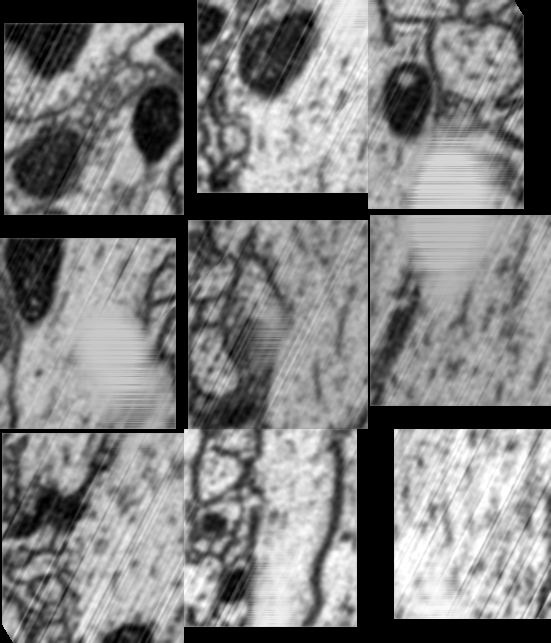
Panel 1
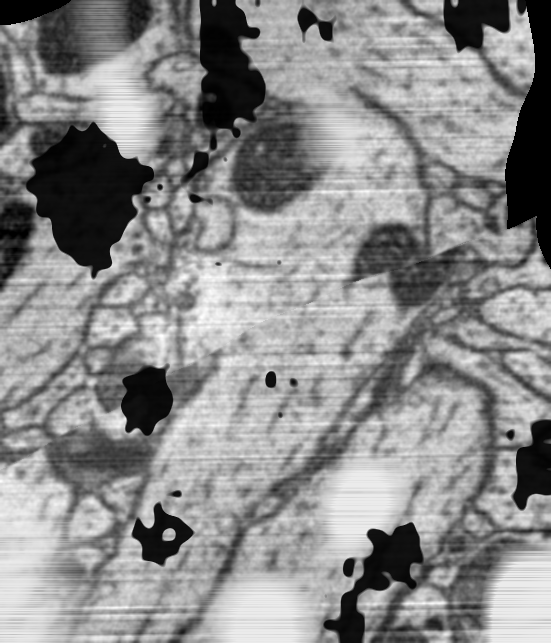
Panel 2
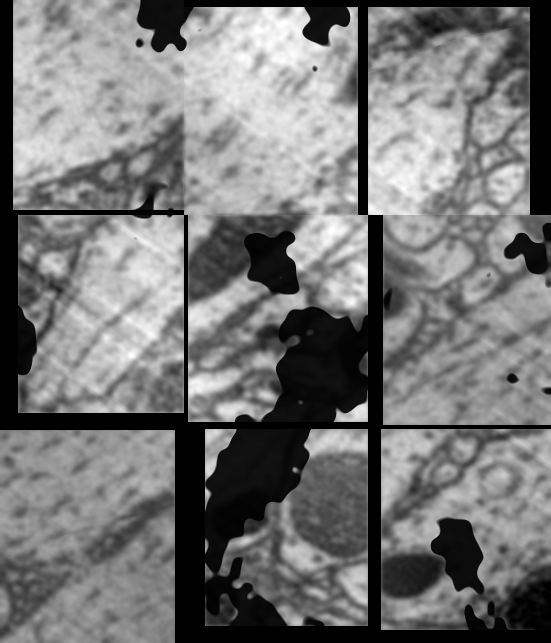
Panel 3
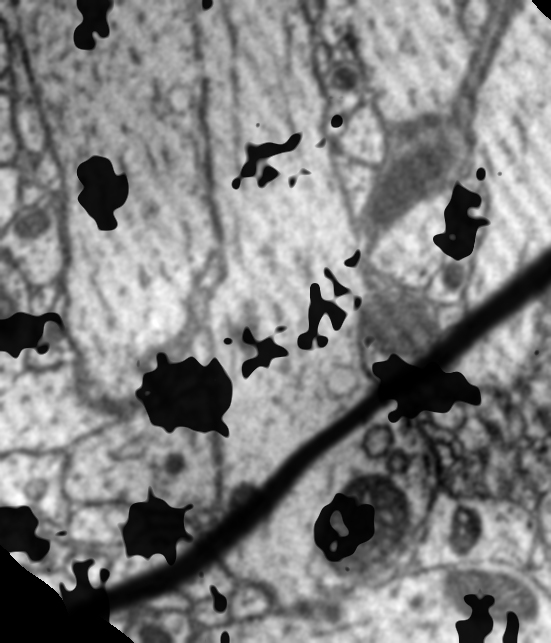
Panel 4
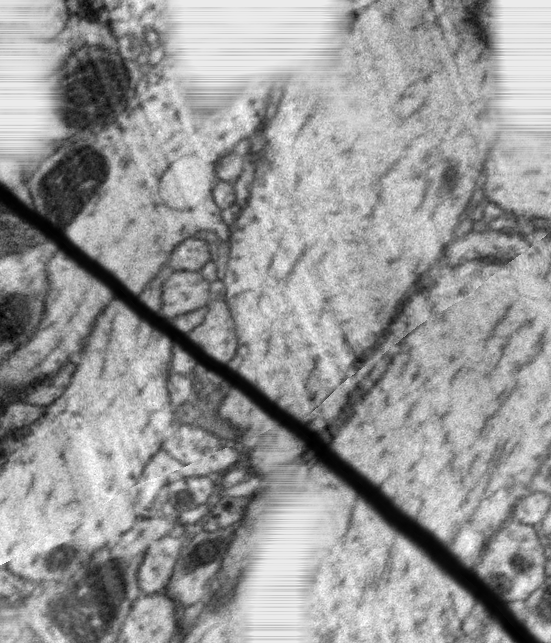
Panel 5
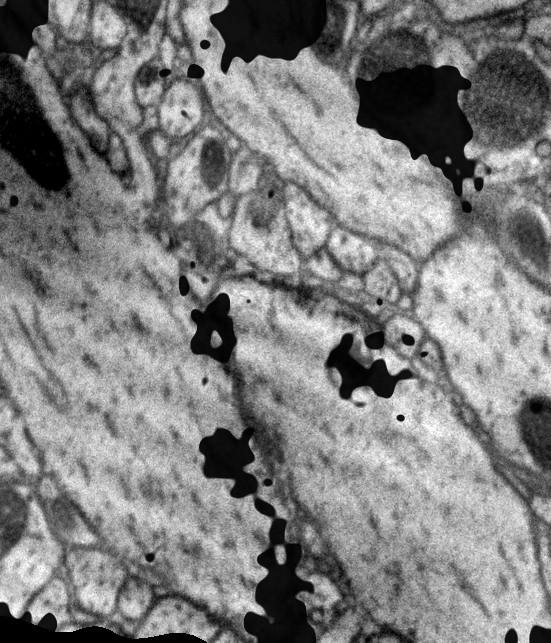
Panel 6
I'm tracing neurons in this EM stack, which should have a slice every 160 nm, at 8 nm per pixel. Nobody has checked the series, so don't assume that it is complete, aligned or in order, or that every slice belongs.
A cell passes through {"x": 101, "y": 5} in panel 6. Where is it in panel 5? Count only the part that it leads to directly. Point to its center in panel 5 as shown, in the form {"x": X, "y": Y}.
{"x": 153, "y": 572}

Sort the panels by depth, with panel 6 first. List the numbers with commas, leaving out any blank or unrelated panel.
6, 3, 5, 1, 2, 4

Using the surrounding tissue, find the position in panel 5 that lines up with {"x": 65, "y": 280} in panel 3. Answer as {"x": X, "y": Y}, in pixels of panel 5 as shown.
{"x": 179, "y": 377}

